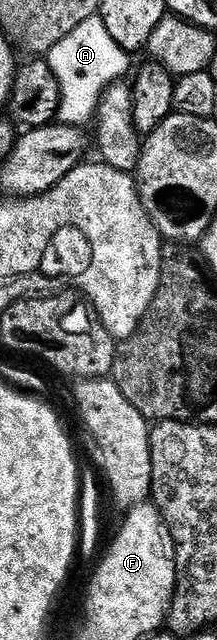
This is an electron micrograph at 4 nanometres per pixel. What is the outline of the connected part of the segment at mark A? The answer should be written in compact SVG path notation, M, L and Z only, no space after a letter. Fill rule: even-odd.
M96 16L85 20L85 24L77 24L77 28L73 28L73 32L69 32L69 36L54 46L45 58L57 76L63 96L59 102L58 121L64 126L86 127L86 122L98 115L99 103L114 87L111 85L118 78L132 73L131 58L128 50L117 44L102 17Z

